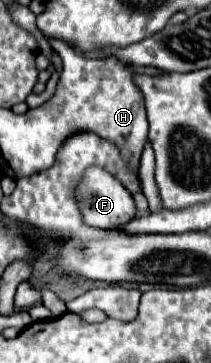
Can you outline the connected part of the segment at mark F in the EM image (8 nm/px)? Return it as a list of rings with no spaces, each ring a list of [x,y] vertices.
[[[90,167],[86,171],[82,183],[76,189],[76,197],[78,197],[78,207],[82,211],[84,221],[92,227],[114,229],[114,227],[122,227],[122,223],[130,223],[130,219],[136,217],[136,205],[132,195],[122,187],[118,179],[114,179],[108,171],[100,167]]]

